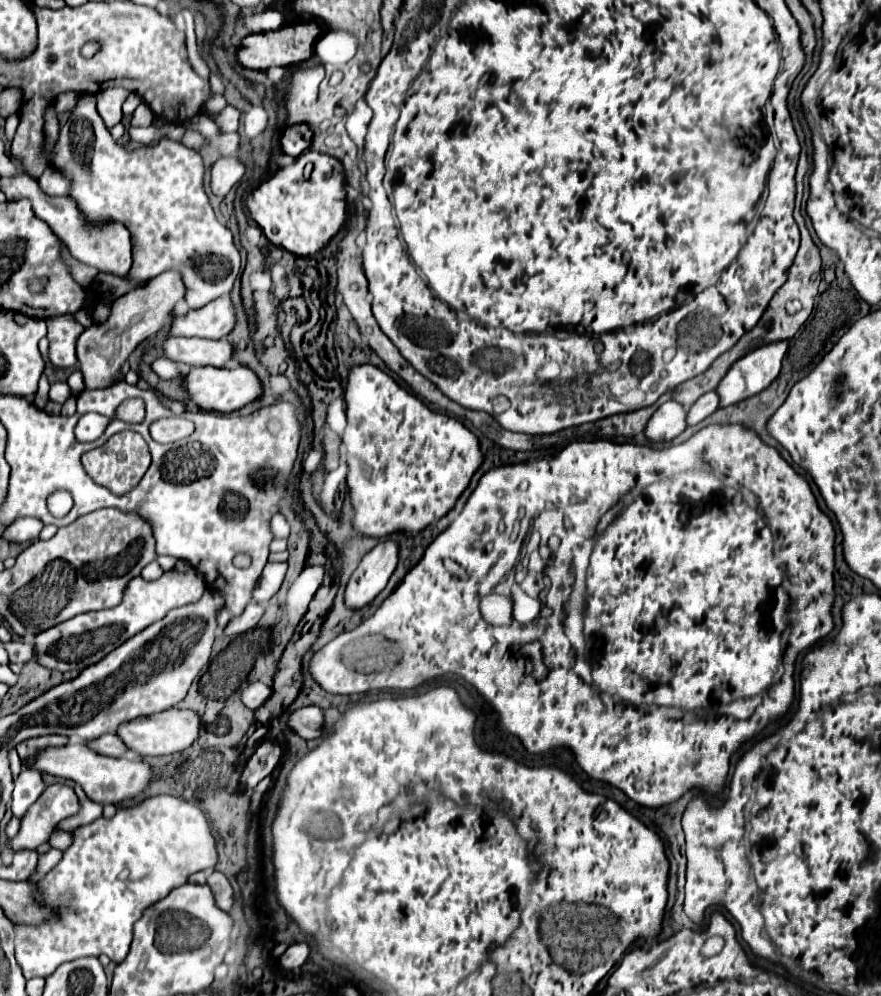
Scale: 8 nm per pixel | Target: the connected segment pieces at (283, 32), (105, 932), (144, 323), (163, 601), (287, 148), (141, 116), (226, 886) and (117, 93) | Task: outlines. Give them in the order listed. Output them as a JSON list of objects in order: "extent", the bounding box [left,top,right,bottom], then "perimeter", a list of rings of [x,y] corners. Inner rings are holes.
[{"extent":[238,22,324,70],"perimeter":[[[298,22],[298,24],[288,24],[280,30],[270,30],[270,32],[260,32],[260,34],[252,34],[248,38],[244,38],[242,48],[238,50],[238,62],[244,68],[252,68],[252,70],[268,70],[272,66],[294,66],[294,64],[302,64],[306,60],[312,58],[314,54],[314,44],[320,36],[324,28],[316,22]]]},{"extent":[16,796,218,978],"perimeter":[[[176,796],[146,798],[132,808],[118,808],[116,816],[110,820],[100,818],[88,826],[76,828],[74,842],[64,852],[64,858],[38,882],[42,900],[52,908],[58,908],[60,918],[38,928],[16,926],[16,960],[24,972],[24,978],[44,978],[52,974],[62,962],[82,956],[106,954],[110,960],[122,962],[130,950],[134,922],[142,918],[142,912],[156,900],[168,896],[170,890],[186,884],[186,880],[204,884],[206,872],[200,870],[214,868],[216,862],[218,850],[208,816],[196,804]]]},{"extent":[78,270,186,390],"perimeter":[[[178,270],[162,272],[152,278],[144,288],[132,290],[112,302],[112,312],[106,324],[90,326],[78,338],[78,362],[84,372],[84,390],[114,386],[120,380],[120,368],[132,350],[146,338],[156,336],[160,328],[168,324],[170,312],[186,296],[186,286]]]},{"extent":[36,568,206,672],"perimeter":[[[194,568],[186,574],[178,574],[174,570],[164,572],[164,576],[154,582],[148,582],[140,576],[132,578],[124,592],[124,600],[116,608],[84,612],[84,614],[78,614],[62,624],[46,630],[46,632],[40,632],[36,636],[38,662],[46,668],[54,668],[60,672],[82,670],[82,668],[102,660],[108,652],[118,648],[130,636],[138,634],[140,630],[148,628],[150,624],[162,620],[172,608],[180,608],[184,604],[198,602],[204,592],[206,592],[206,582]],[[88,632],[90,632],[90,640],[82,640],[82,636]]]},{"extent":[282,124,312,156],"perimeter":[[[294,124],[284,130],[282,136],[282,150],[290,156],[300,156],[312,146],[312,130],[306,124]]]},{"extent":[132,102,154,126],"perimeter":[[[140,102],[132,114],[132,126],[150,126],[152,120],[154,120],[152,110],[144,102]]]},{"extent":[208,870,234,912],"perimeter":[[[214,870],[214,872],[208,876],[208,884],[210,884],[212,892],[214,892],[214,898],[218,900],[218,902],[216,902],[218,908],[222,908],[222,910],[228,912],[228,910],[234,906],[234,888],[232,888],[232,884],[228,882],[228,878],[226,878],[222,872]]]},{"extent":[96,88,132,128],"perimeter":[[[108,88],[96,94],[98,98],[98,112],[108,128],[118,124],[122,120],[122,104],[132,92],[126,88]]]}]

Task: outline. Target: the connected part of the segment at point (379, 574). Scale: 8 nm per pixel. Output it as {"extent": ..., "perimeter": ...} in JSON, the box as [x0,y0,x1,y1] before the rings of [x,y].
{"extent":[346,540,398,608],"perimeter":[[[384,540],[370,550],[346,586],[346,606],[362,608],[370,604],[388,584],[398,564],[398,542]]]}

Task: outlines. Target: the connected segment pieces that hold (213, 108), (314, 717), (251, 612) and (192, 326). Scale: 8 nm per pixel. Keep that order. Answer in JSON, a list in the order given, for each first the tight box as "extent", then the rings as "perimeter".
[{"extent":[205,93,227,116],"perimeter":[[[212,93],[212,98],[206,102],[205,108],[208,109],[210,116],[217,114],[221,109],[227,106],[227,102],[224,96],[216,93]]]},{"extent":[290,706,324,740],"perimeter":[[[306,706],[290,716],[290,728],[304,740],[314,740],[324,734],[324,710],[318,706]]]},{"extent":[224,602,264,636],"perimeter":[[[250,602],[240,616],[230,620],[230,624],[226,626],[224,634],[228,634],[228,636],[240,636],[240,634],[256,628],[256,624],[260,622],[262,616],[264,616],[264,606],[258,604],[258,602]]]},{"extent":[170,296,236,340],"perimeter":[[[220,296],[200,310],[190,310],[176,316],[170,334],[220,340],[226,338],[236,324],[236,308],[230,296]]]}]

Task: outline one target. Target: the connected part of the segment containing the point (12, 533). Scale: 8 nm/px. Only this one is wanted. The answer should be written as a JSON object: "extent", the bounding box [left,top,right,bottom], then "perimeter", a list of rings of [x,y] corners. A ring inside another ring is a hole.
{"extent":[3,518,44,542],"perimeter":[[[18,518],[14,526],[10,526],[3,534],[4,538],[12,540],[12,542],[30,542],[34,538],[38,538],[40,530],[44,528],[42,520],[34,520],[34,518]]]}

